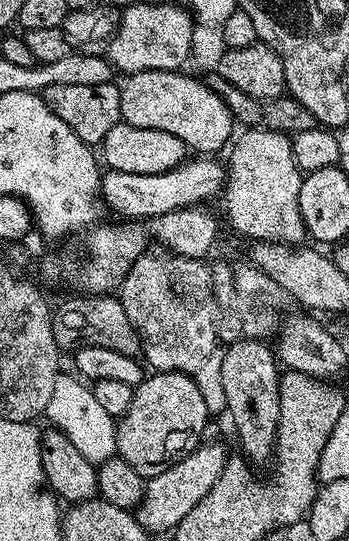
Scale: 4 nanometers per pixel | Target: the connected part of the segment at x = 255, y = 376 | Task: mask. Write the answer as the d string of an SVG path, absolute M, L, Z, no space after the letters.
M241 340L230 343L224 349L223 358L223 387L226 394L227 416L233 419L237 427L237 436L242 448L242 455L252 464L263 464L272 459L277 443L277 427L279 426L279 390L281 389L282 373L279 369L279 360L268 348L265 340Z

